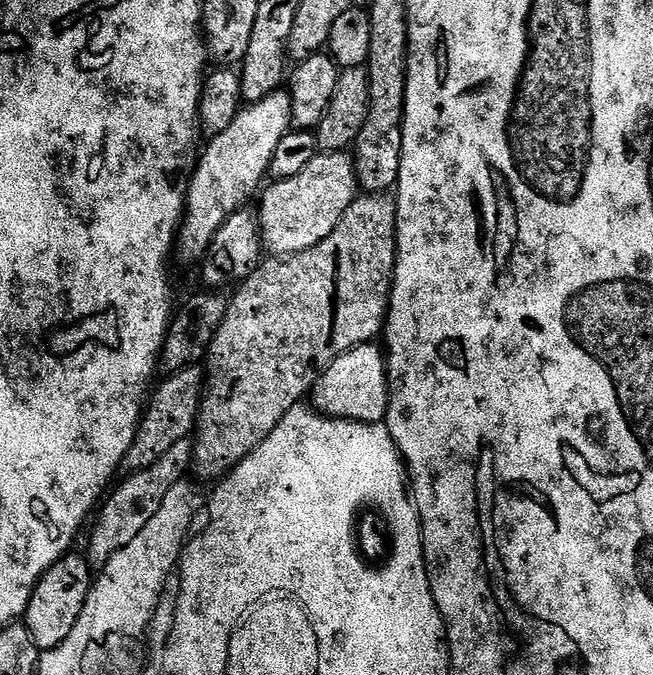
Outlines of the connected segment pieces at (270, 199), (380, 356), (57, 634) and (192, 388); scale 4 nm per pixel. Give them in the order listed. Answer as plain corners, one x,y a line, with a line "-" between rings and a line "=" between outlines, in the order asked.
347,151
317,154
300,174
269,183
263,192
258,211
262,244
272,244
276,258
295,256
325,240
356,199
358,181
353,157
=
371,343
351,348
346,354
331,361
317,375
310,393
310,404
319,415
337,420
356,420
360,424
379,424
387,417
386,356
379,347
378,349
376,347
375,343
=
65,554
48,567
32,589
32,597
22,617
22,623
28,629
37,649
56,648
68,637
70,630
74,630
82,614
82,606
93,587
94,576
87,559
83,555
72,555
=
189,366
180,371
173,371
167,378
169,380
164,380
157,386
152,401
150,396
143,409
142,419
136,425
134,442
124,455
122,468
125,473
141,472
154,466
154,462
158,462
158,458
162,458
162,454
166,454
166,450
174,446
174,442
189,439
193,435
198,405
202,399
201,369
199,372
196,366

